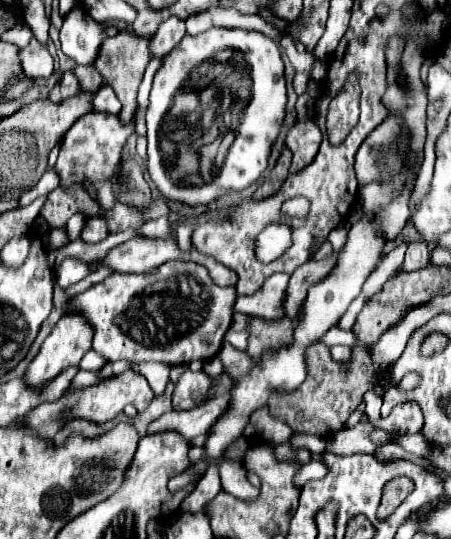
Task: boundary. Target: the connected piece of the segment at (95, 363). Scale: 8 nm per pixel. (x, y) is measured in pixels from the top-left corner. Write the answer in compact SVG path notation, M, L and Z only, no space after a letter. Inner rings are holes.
M91 349L81 359L79 368L80 370L94 371L100 369L100 367L104 367L104 365L106 365L106 359L102 359L96 351Z

